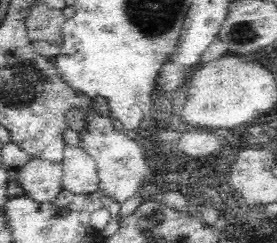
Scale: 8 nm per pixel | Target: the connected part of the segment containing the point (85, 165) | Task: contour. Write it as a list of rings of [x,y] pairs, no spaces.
[[[63,143],[62,189],[74,195],[88,195],[97,191],[99,177],[95,161],[76,144]]]

